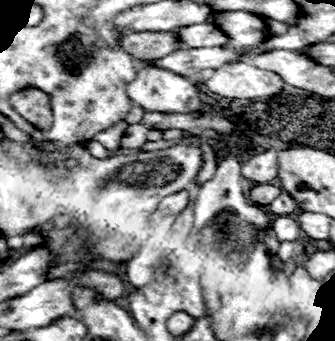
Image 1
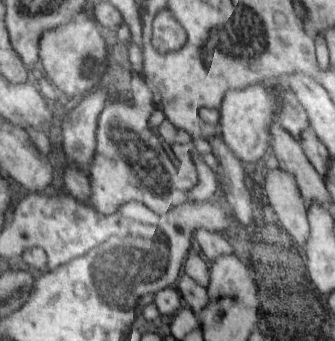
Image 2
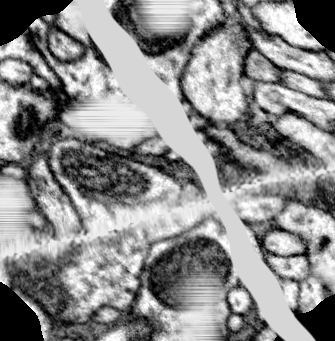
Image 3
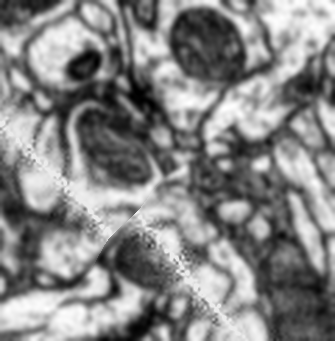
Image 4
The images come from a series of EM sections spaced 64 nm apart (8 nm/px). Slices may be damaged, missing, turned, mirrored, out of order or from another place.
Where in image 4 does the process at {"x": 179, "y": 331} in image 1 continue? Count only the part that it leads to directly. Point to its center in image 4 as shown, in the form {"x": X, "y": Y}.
{"x": 43, "y": 279}

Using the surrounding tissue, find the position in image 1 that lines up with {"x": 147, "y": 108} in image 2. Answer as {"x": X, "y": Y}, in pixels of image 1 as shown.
{"x": 83, "y": 150}

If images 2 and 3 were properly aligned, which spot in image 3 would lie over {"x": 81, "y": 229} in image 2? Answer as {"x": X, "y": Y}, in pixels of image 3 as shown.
{"x": 120, "y": 262}

